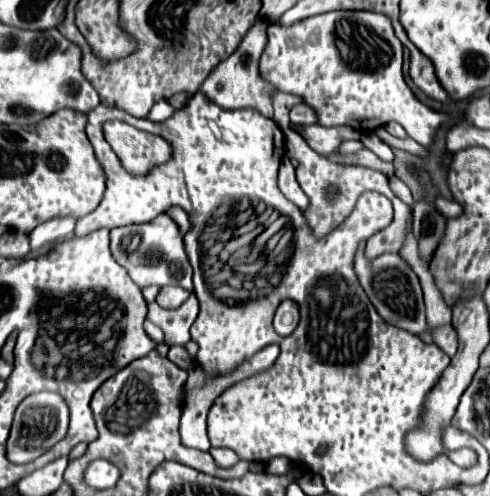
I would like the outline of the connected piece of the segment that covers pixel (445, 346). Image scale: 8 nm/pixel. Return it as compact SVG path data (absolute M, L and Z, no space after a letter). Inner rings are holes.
M445 325L439 331L435 331L433 339L435 339L435 345L439 345L449 357L455 355L455 351L457 351L457 333L451 325Z

